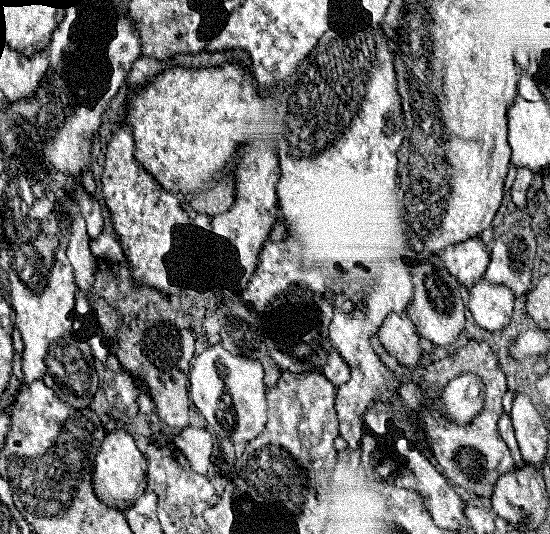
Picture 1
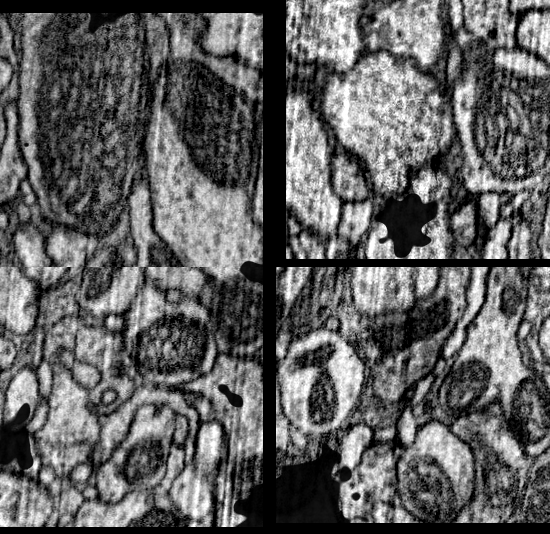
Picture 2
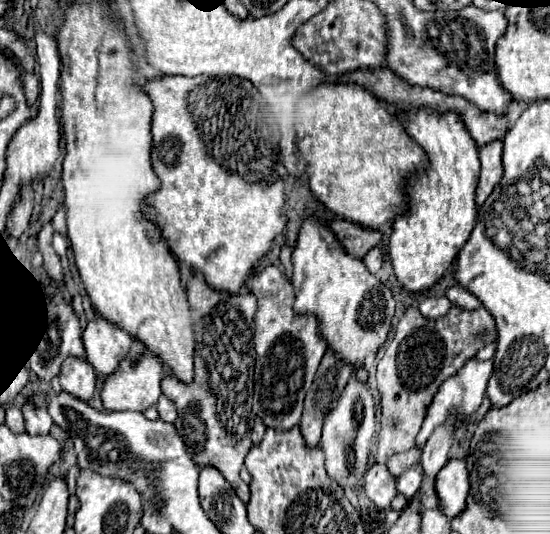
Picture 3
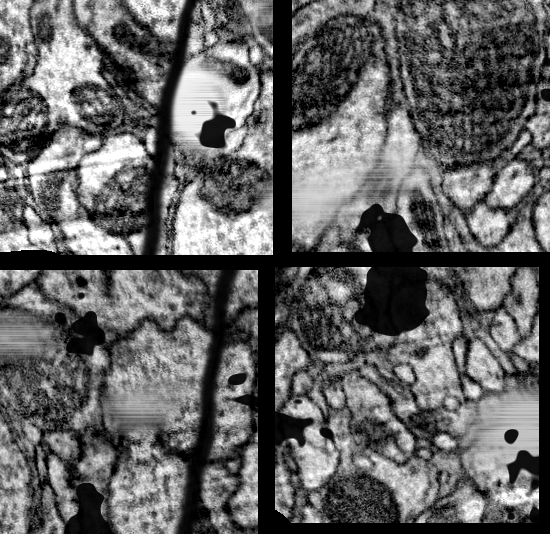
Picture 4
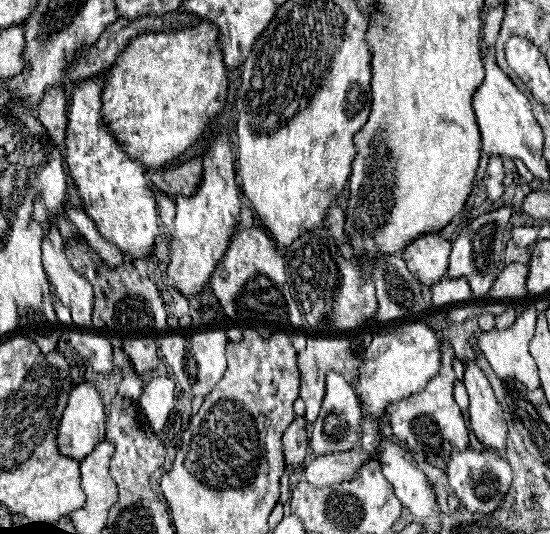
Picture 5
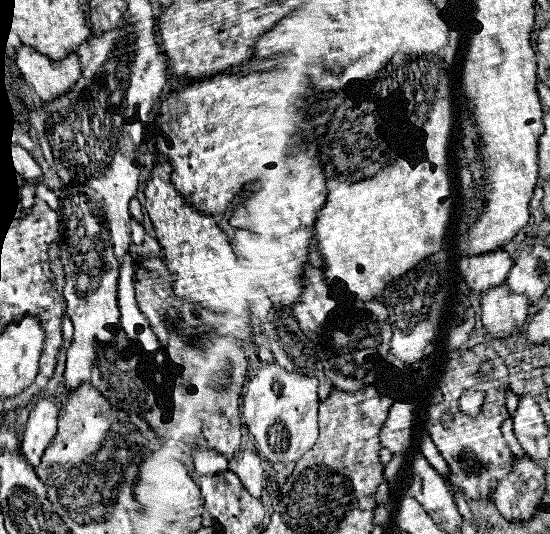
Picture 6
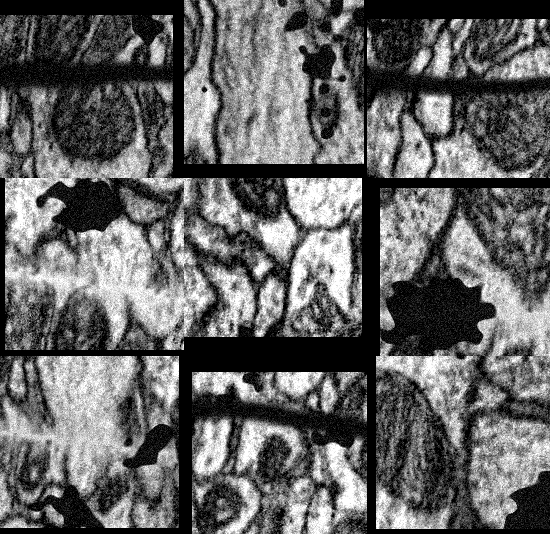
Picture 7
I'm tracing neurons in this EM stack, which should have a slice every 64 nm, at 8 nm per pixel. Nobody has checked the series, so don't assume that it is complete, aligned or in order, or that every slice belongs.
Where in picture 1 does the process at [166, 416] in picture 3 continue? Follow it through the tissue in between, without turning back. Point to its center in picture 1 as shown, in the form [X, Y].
[398, 337]

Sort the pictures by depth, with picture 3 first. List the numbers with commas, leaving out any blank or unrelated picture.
3, 7, 5, 1, 6, 2, 4

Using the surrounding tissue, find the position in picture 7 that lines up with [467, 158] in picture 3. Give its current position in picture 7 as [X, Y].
[249, 287]

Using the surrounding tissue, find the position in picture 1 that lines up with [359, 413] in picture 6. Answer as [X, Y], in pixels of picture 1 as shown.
[308, 396]

